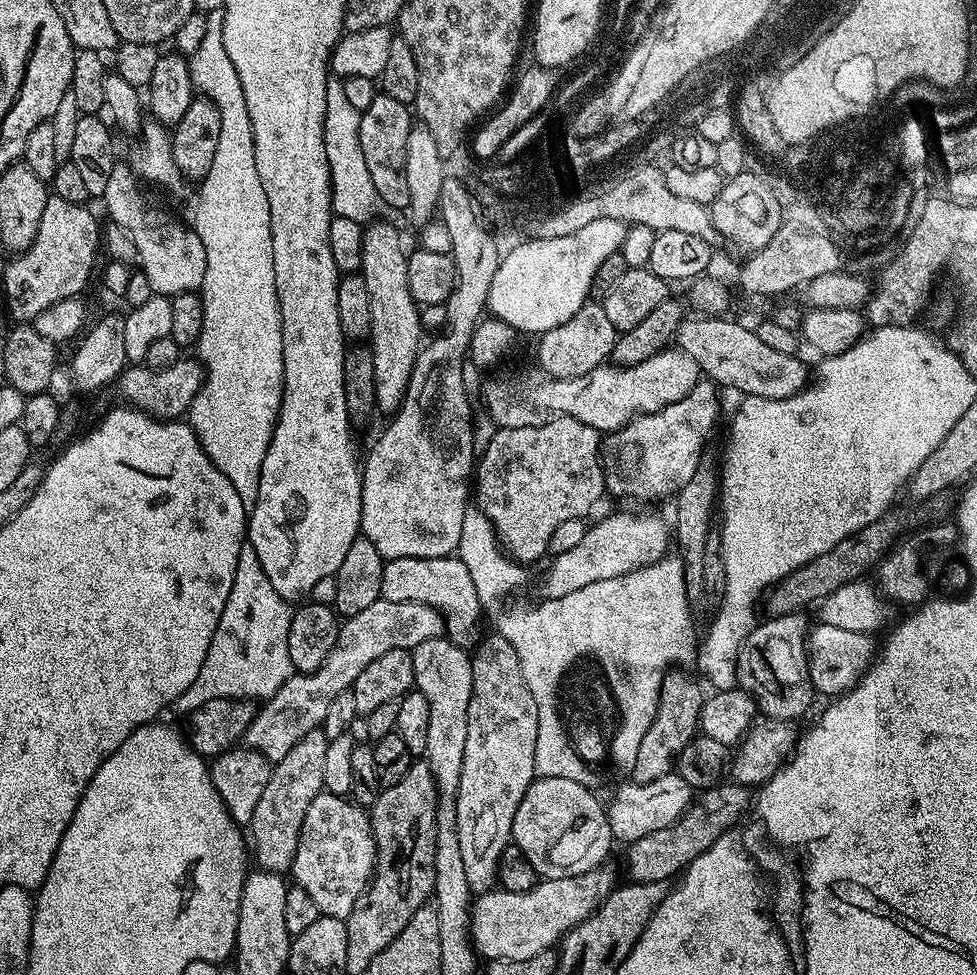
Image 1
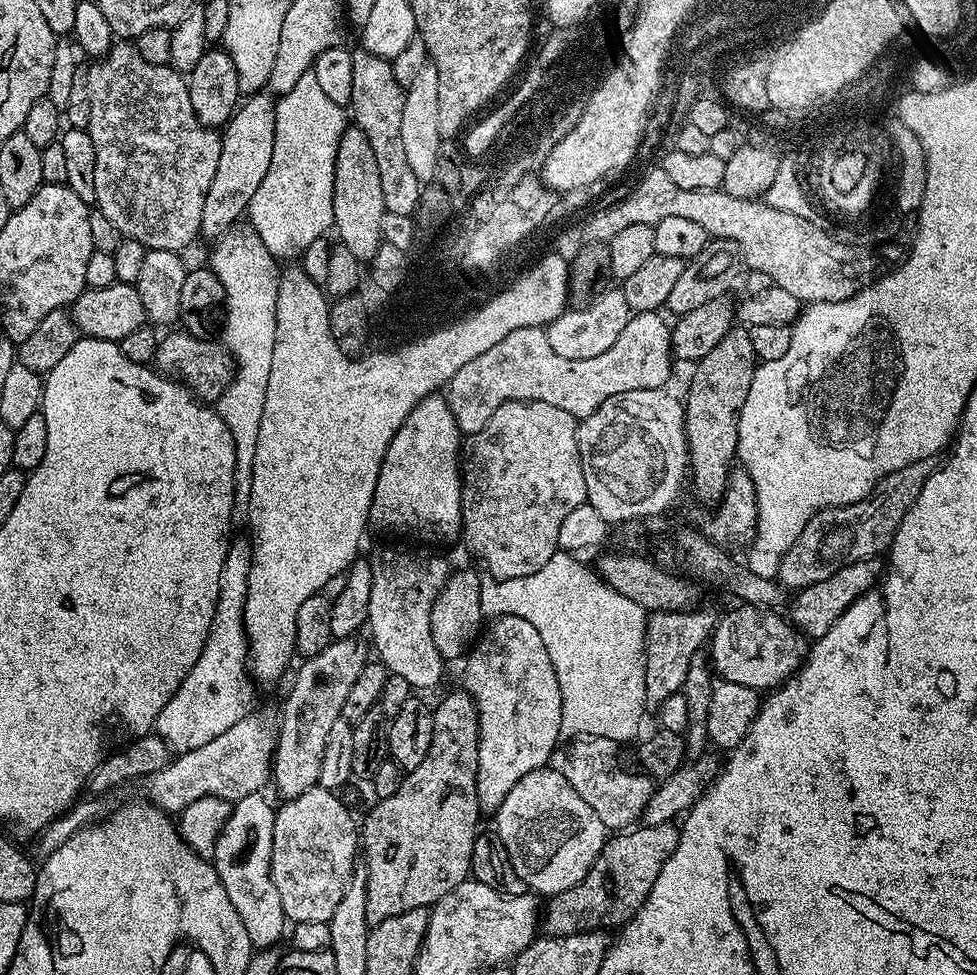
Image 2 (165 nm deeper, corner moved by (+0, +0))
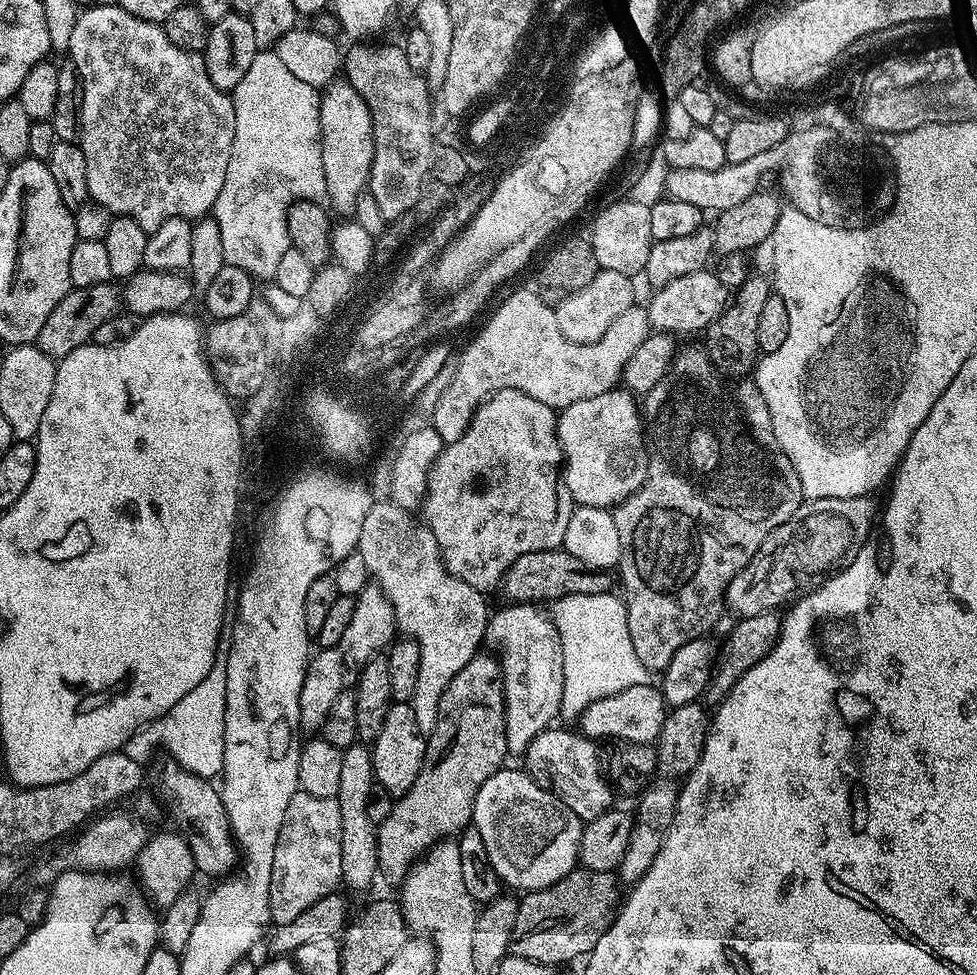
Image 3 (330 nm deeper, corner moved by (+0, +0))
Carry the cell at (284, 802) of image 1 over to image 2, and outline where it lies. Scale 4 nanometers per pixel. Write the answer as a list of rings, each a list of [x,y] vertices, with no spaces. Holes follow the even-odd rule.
[[[357,637],[338,638],[328,644],[325,650],[314,656],[307,657],[298,670],[294,682],[288,692],[288,696],[279,717],[279,732],[277,734],[277,746],[275,759],[272,761],[271,779],[276,780],[276,788],[281,792],[284,800],[293,800],[306,790],[317,787],[320,782],[320,771],[322,770],[322,754],[326,750],[326,733],[335,720],[340,719],[342,705],[346,702],[346,695],[350,694],[351,686],[358,675],[369,663],[370,653],[367,643],[358,642]]]

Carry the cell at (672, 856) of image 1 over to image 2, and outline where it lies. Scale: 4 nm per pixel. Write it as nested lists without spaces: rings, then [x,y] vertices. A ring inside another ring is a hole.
[[[672,822],[658,826],[644,824],[609,835],[586,878],[547,901],[548,909],[545,907],[542,912],[543,931],[550,936],[569,936],[579,932],[619,929],[627,924],[646,902],[654,882],[658,882],[658,874],[662,874],[662,866],[666,866],[679,841],[680,828]]]

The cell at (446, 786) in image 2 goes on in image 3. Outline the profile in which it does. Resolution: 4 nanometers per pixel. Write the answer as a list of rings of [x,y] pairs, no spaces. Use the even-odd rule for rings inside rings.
[[[478,654],[450,678],[440,699],[440,717],[430,729],[427,737],[427,763],[418,774],[414,786],[405,796],[393,803],[390,814],[378,825],[376,834],[376,863],[382,876],[388,880],[403,881],[417,859],[424,855],[433,844],[455,837],[472,824],[472,807],[478,798],[478,790],[486,778],[505,767],[510,753],[506,742],[506,722],[504,721],[504,682],[502,664],[492,656]]]

